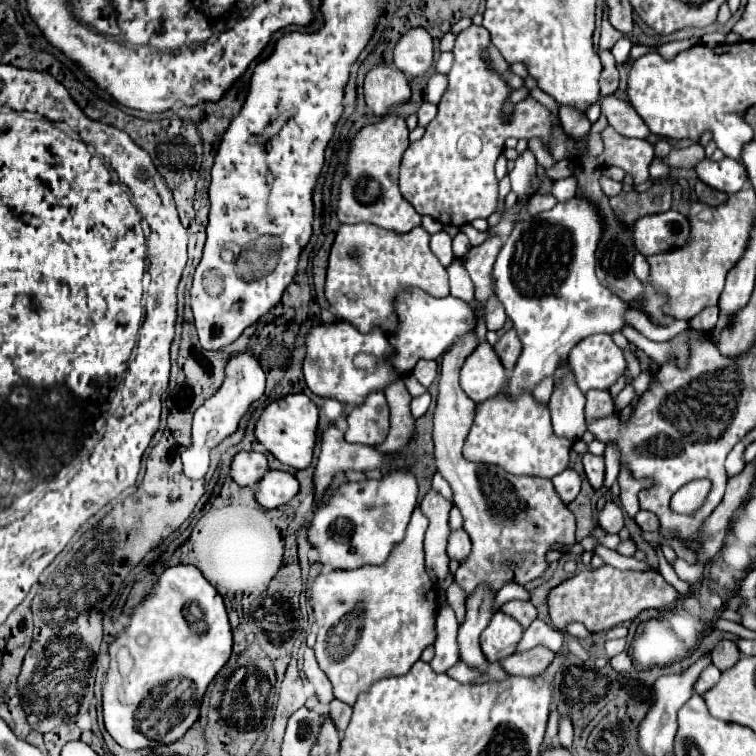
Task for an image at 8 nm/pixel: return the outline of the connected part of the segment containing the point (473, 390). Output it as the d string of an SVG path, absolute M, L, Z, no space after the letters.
M480 320L476 327L478 346L461 368L461 388L477 404L499 394L507 380L503 364L499 364L497 354L487 344L487 331L485 322Z

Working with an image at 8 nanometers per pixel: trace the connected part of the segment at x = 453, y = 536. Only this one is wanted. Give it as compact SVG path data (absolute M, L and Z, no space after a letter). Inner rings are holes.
M463 528L453 530L447 538L447 554L451 560L465 560L471 552L471 540L467 536L467 532L463 532Z

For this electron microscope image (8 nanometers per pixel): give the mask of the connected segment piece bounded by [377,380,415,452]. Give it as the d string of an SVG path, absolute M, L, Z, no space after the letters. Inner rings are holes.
M395 380L395 384L387 386L385 396L391 408L391 430L385 442L377 448L379 452L397 452L409 442L415 430L415 420L411 416L411 394L407 392L403 380Z

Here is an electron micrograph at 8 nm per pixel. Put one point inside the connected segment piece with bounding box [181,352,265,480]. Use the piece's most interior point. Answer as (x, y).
(244, 382)

